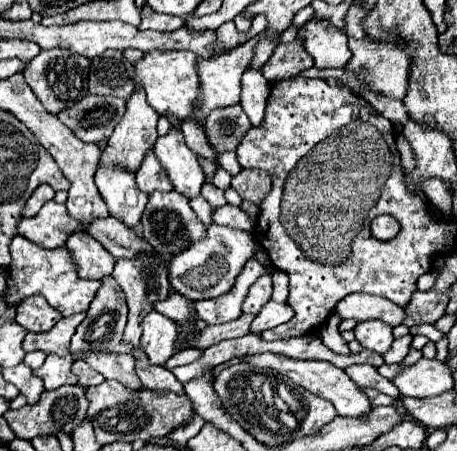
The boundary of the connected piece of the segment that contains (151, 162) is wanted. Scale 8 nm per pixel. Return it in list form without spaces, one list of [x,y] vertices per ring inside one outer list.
[[[149,152],[137,172],[137,186],[141,188],[141,192],[151,194],[155,190],[163,190],[169,192],[173,190],[173,184],[169,182],[169,176],[165,174],[165,168],[159,164],[157,156],[153,152]]]

